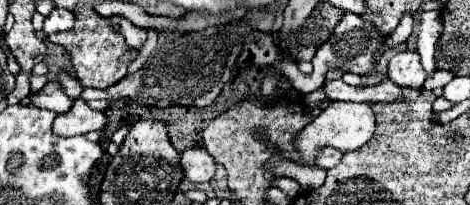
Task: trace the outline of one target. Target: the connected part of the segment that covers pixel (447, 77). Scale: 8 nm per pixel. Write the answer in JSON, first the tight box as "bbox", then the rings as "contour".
{"bbox":[425,70,453,90],"contour":[[[435,70],[427,80],[425,80],[425,86],[427,90],[435,90],[435,88],[441,88],[445,84],[449,84],[453,78],[453,72],[447,72],[447,70]]]}

